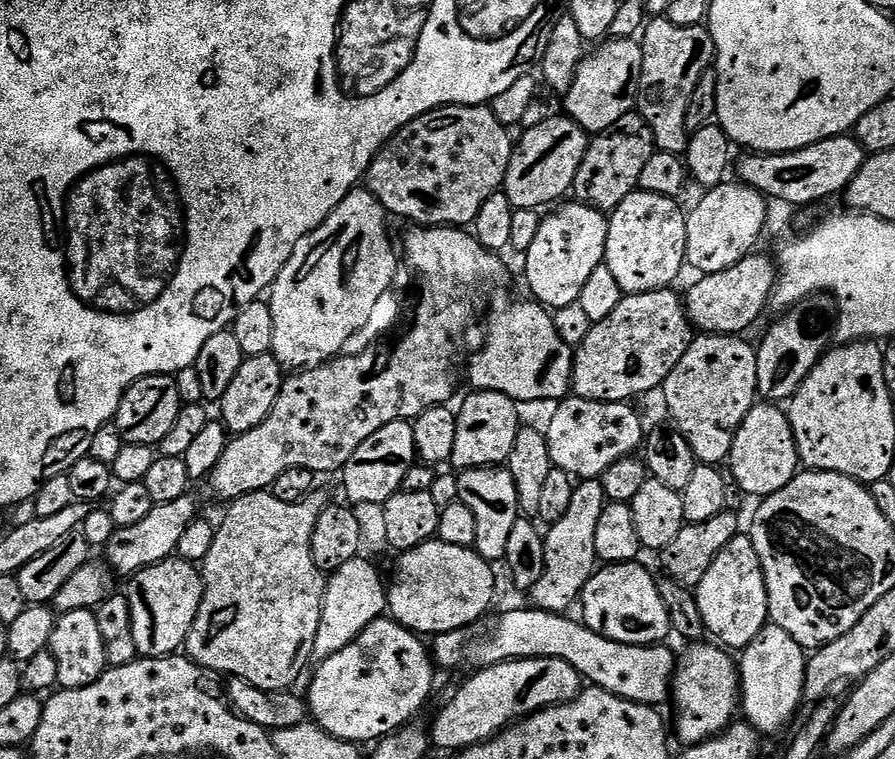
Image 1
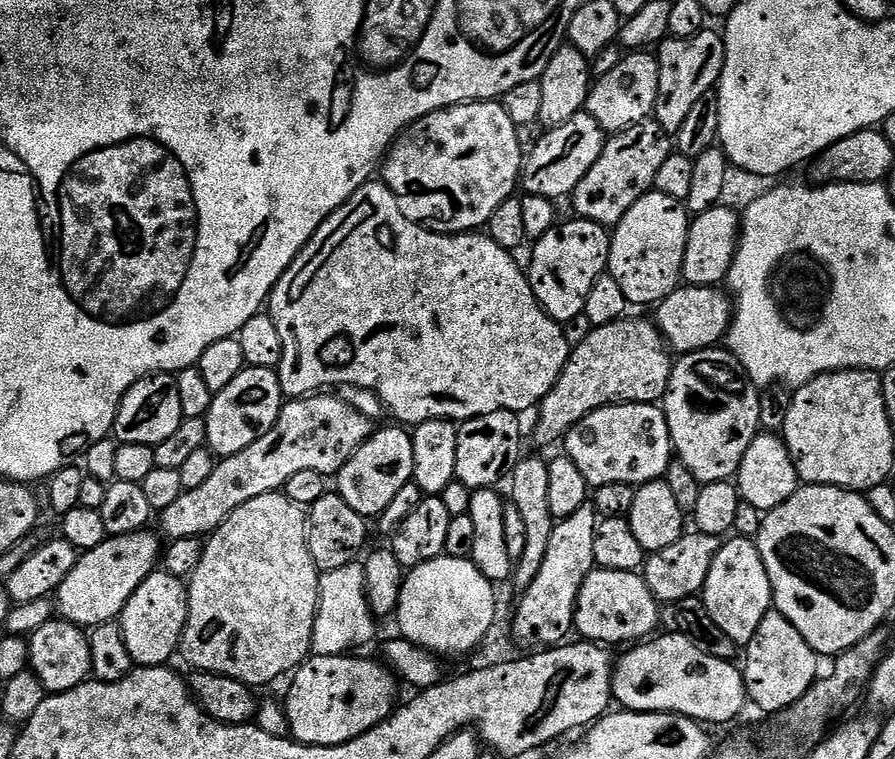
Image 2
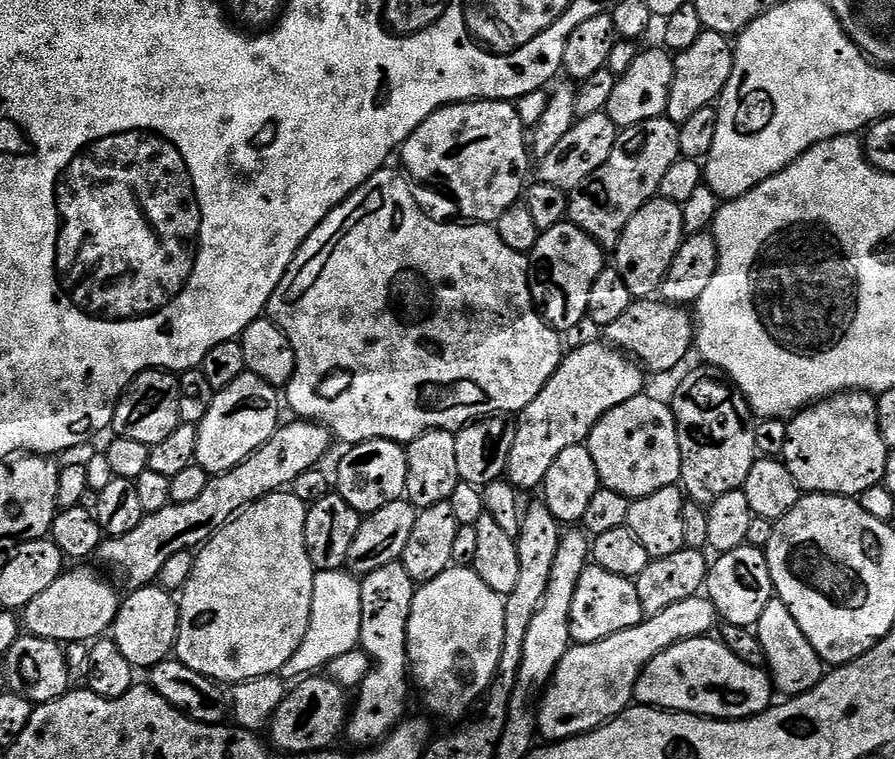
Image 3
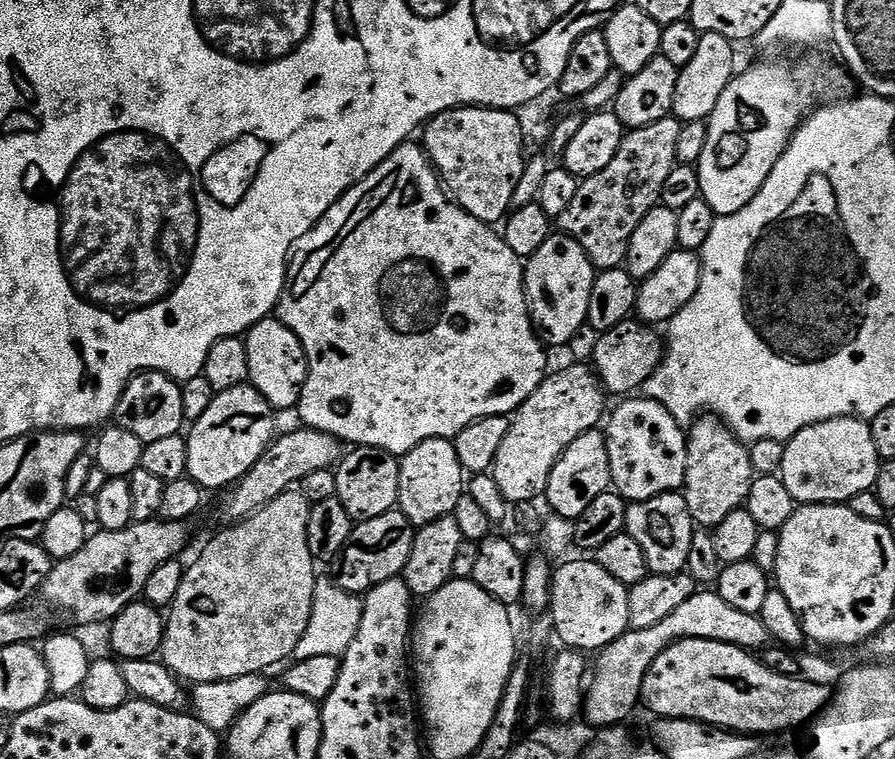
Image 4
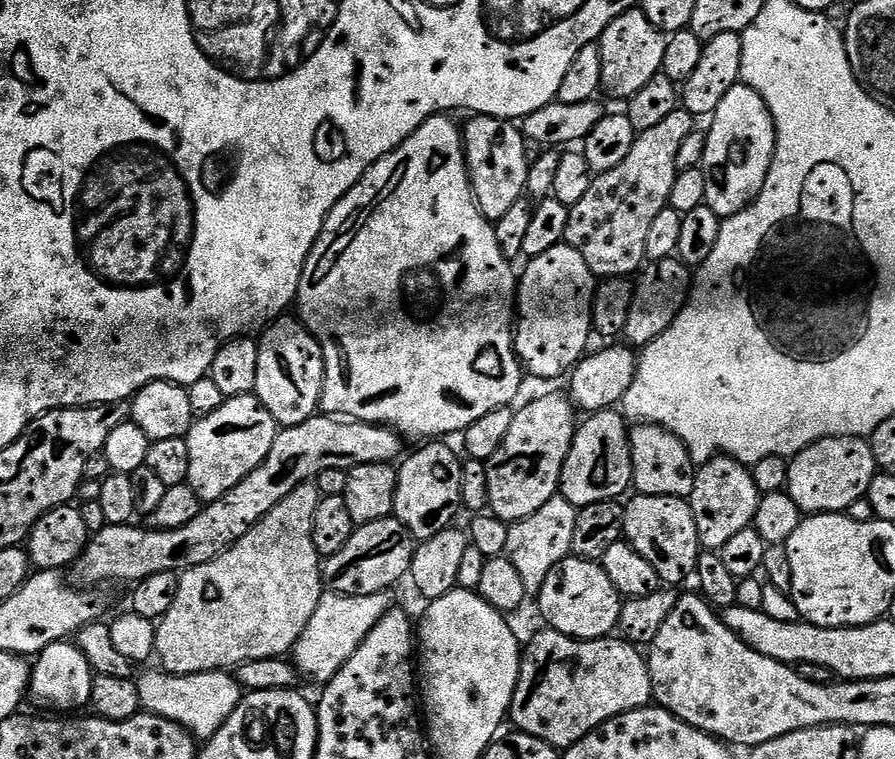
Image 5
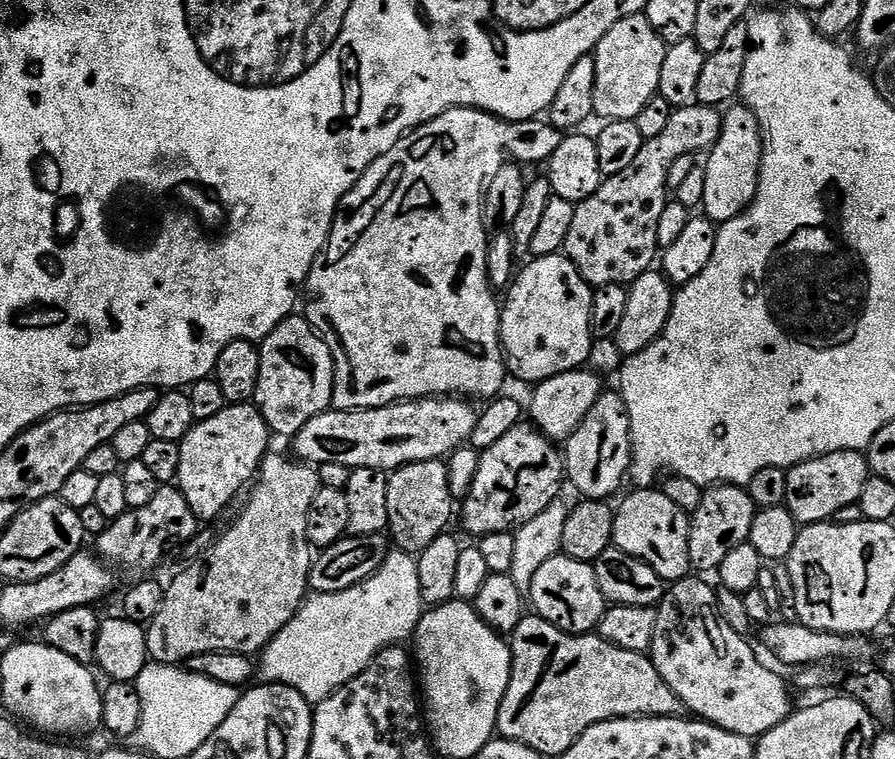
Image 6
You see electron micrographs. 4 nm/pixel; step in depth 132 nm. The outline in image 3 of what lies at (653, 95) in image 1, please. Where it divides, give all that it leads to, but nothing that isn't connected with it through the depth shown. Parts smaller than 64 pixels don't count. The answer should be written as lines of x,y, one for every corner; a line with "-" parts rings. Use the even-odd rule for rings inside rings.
705,32
700,35
694,46
675,53
674,82
668,99
668,119
681,125
691,118
697,110
713,107
724,93
726,82
732,73
732,54
734,44
731,39
717,32

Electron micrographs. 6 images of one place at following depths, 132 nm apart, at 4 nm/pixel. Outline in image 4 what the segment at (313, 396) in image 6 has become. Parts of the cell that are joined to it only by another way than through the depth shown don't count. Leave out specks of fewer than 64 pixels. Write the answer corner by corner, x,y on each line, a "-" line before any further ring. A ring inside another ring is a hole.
278,318
259,320
254,327
248,329
244,345
246,362
250,362
248,379
252,387
260,391
262,398
266,398
273,410
295,409
299,405
302,386
306,382
308,359
294,330
290,330

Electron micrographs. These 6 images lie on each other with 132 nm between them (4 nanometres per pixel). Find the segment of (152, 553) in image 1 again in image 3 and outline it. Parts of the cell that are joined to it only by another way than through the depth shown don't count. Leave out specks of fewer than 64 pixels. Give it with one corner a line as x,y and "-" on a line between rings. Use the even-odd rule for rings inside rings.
88,566
69,567
48,589
42,590
42,594
34,598
34,602
30,602
22,609
22,628
27,635
55,640
67,646
95,642
111,629
120,609
121,593
116,593
98,573
84,567

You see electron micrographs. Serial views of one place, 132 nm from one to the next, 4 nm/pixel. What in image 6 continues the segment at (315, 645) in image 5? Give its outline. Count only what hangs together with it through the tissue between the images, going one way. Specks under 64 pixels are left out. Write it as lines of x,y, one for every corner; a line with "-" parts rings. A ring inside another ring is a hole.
392,550
383,566
360,584
341,592
309,595
294,618
259,653
263,683
290,686
315,706
358,678
381,650
403,645
426,611
416,561
415,555

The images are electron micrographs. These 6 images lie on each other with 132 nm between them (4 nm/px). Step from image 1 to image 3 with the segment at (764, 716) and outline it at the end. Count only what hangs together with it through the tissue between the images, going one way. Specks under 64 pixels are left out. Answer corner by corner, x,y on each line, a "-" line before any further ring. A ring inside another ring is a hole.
774,596
762,610
759,622
754,626
755,634
762,642
763,652
766,654
766,666
772,677
773,687
783,695
793,696
812,689
814,685
826,674
826,666
810,644
809,639
798,626
794,616
790,614
789,607
782,600

